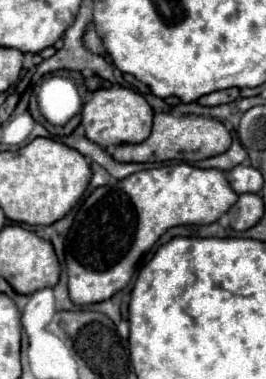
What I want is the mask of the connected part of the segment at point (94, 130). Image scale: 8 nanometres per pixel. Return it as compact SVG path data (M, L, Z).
M116 85L92 93L92 97L82 107L82 127L86 131L86 137L104 149L122 143L142 143L150 135L152 115L152 107L142 95Z

